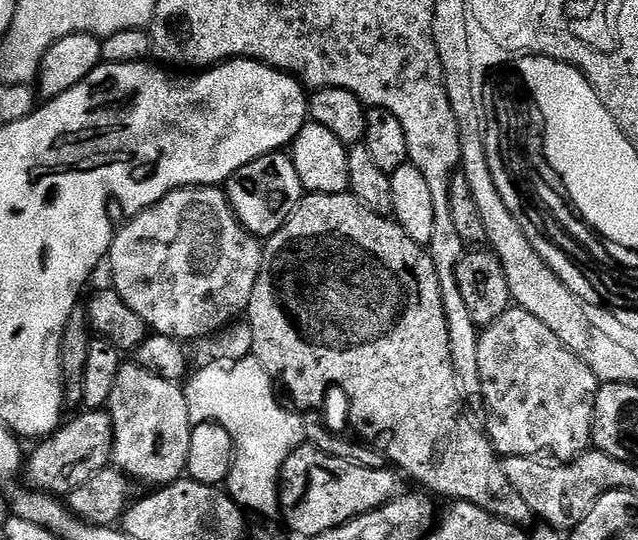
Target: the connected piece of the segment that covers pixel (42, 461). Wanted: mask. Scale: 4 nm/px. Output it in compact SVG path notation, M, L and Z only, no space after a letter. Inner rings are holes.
M104 412L99 416L88 417L92 418L70 419L71 417L69 417L55 434L43 439L43 441L37 445L40 447L38 447L33 454L29 453L27 455L26 474L28 470L28 478L33 482L29 483L31 483L37 491L53 496L67 496L74 492L74 488L78 488L81 484L86 484L86 480L90 480L90 476L109 469L110 463L112 462L112 445L114 444L112 415Z

